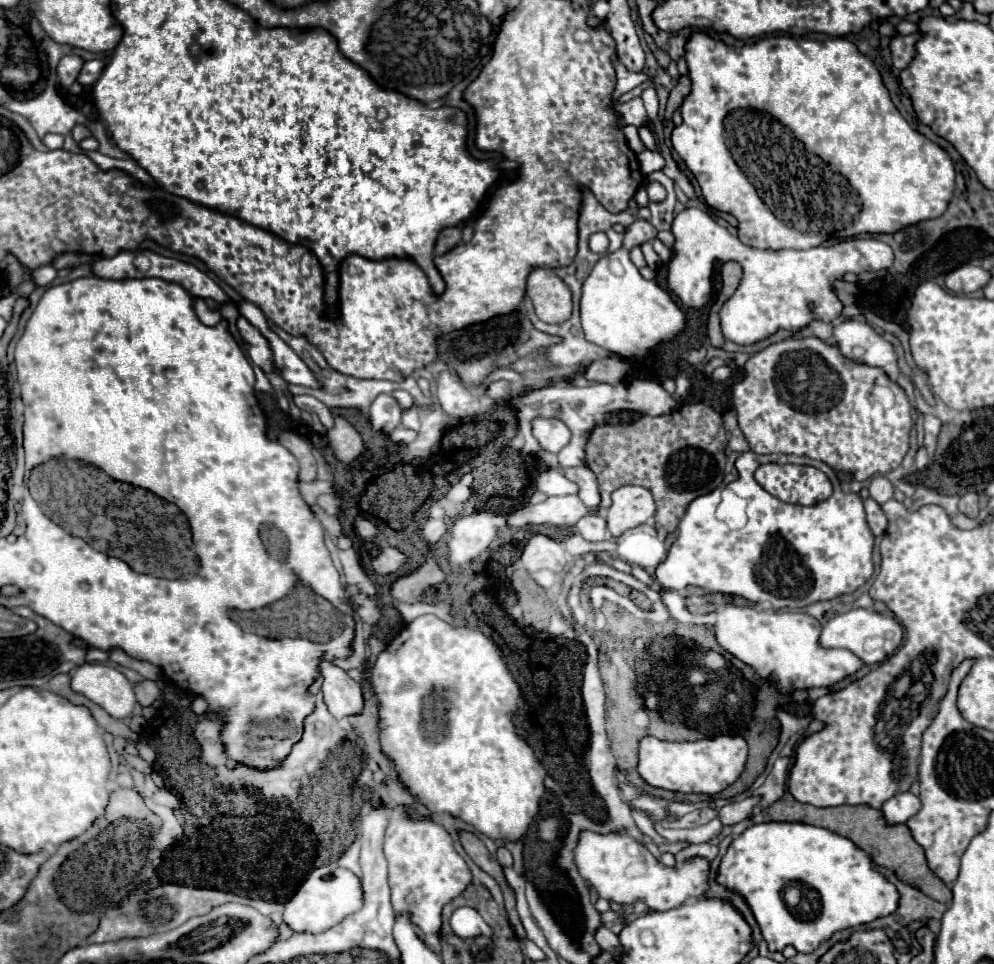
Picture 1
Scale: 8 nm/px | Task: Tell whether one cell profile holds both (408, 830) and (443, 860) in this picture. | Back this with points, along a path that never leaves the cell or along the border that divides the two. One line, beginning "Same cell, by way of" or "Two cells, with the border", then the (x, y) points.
Same cell, by way of (434, 855)

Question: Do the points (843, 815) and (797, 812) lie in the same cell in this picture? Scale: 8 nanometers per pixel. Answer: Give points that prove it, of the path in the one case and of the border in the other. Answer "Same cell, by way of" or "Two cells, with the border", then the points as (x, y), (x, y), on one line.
Same cell, by way of (820, 812)

